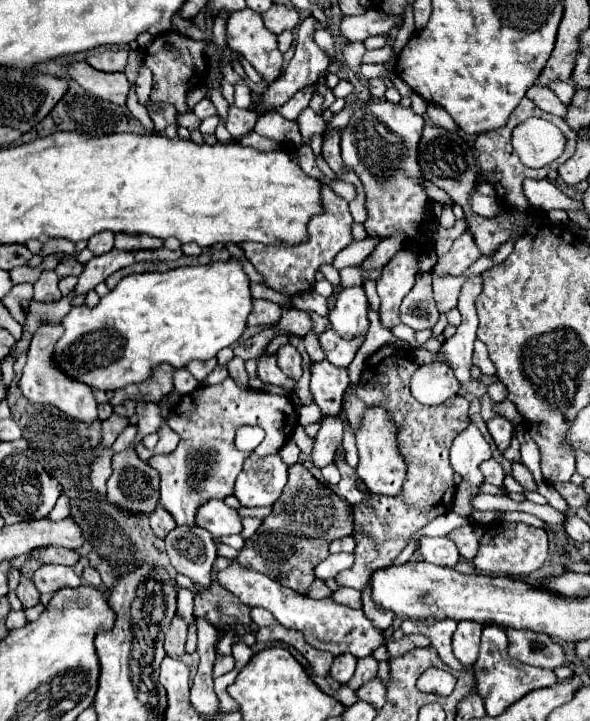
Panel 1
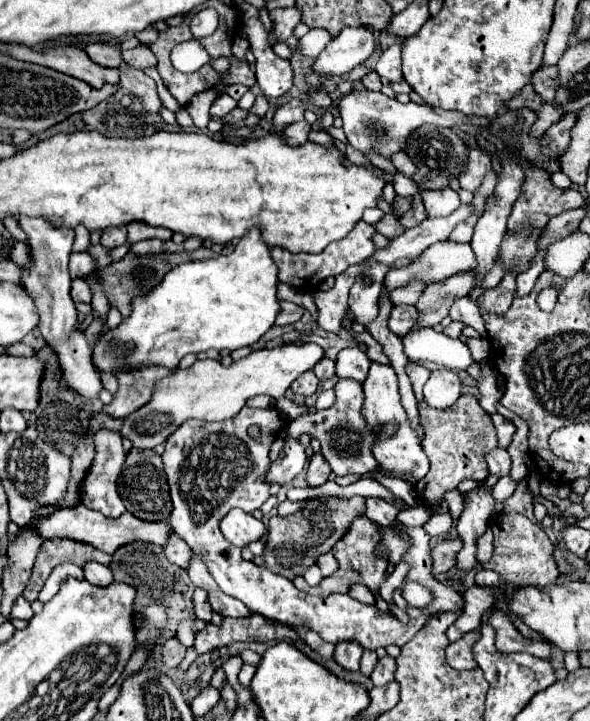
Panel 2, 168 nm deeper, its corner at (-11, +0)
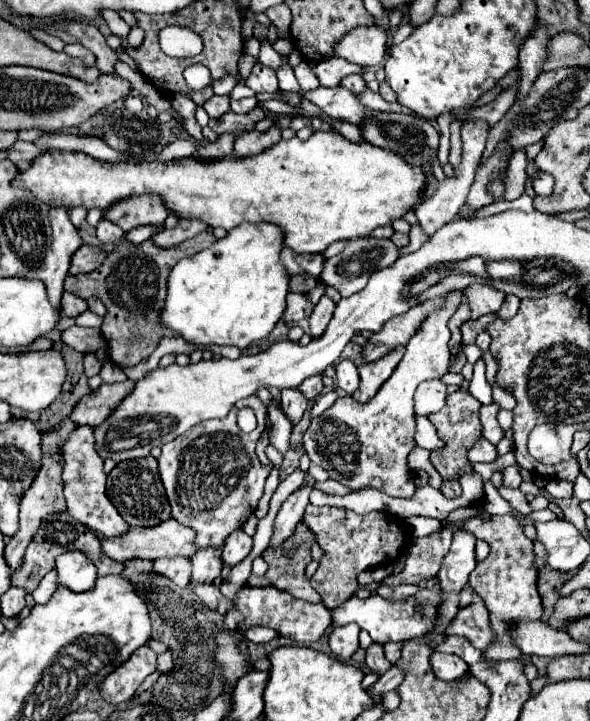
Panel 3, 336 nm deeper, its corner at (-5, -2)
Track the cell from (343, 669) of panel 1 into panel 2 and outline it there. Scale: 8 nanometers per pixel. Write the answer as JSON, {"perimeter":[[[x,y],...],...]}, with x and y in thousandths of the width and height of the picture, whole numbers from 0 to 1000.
{"perimeter":[[[585,889],[585,892],[568,895],[568,917],[571,917],[581,928],[588,928],[588,931],[595,931],[595,933],[608,931],[612,908],[615,908],[615,900],[608,897],[608,892]]]}

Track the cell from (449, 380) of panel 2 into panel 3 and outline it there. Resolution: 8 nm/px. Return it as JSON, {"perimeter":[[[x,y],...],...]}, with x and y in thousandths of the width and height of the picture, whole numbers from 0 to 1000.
{"perimeter":[[[727,526],[714,531],[703,542],[703,573],[707,576],[731,576],[741,573],[754,562],[758,537],[744,526]]]}

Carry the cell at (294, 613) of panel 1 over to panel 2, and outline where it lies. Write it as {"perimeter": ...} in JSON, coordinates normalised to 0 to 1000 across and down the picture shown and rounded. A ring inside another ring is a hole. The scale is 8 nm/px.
{"perimeter":[[[412,564],[395,581],[354,587],[324,581],[310,587],[283,612],[276,628],[276,645],[283,670],[290,678],[293,709],[286,717],[290,731],[297,731],[300,742],[310,745],[327,764],[347,767],[347,781],[371,809],[371,814],[412,834],[425,850],[442,850],[456,859],[469,859],[476,864],[520,870],[534,875],[554,892],[581,892],[605,889],[615,900],[639,903],[642,897],[690,895],[700,881],[724,864],[720,853],[707,861],[693,861],[683,867],[663,850],[642,847],[636,839],[615,839],[598,828],[585,825],[558,825],[554,831],[527,828],[507,820],[486,800],[476,800],[449,786],[432,784],[429,778],[415,778],[408,773],[408,761],[385,753],[371,736],[371,723],[395,706],[439,706],[456,692],[456,675],[439,667],[439,662],[456,648],[456,623],[469,609],[476,592],[486,592],[486,578],[459,564],[459,567],[429,567]],[[422,589],[439,589],[446,598],[442,612],[429,612],[419,603]]]}

